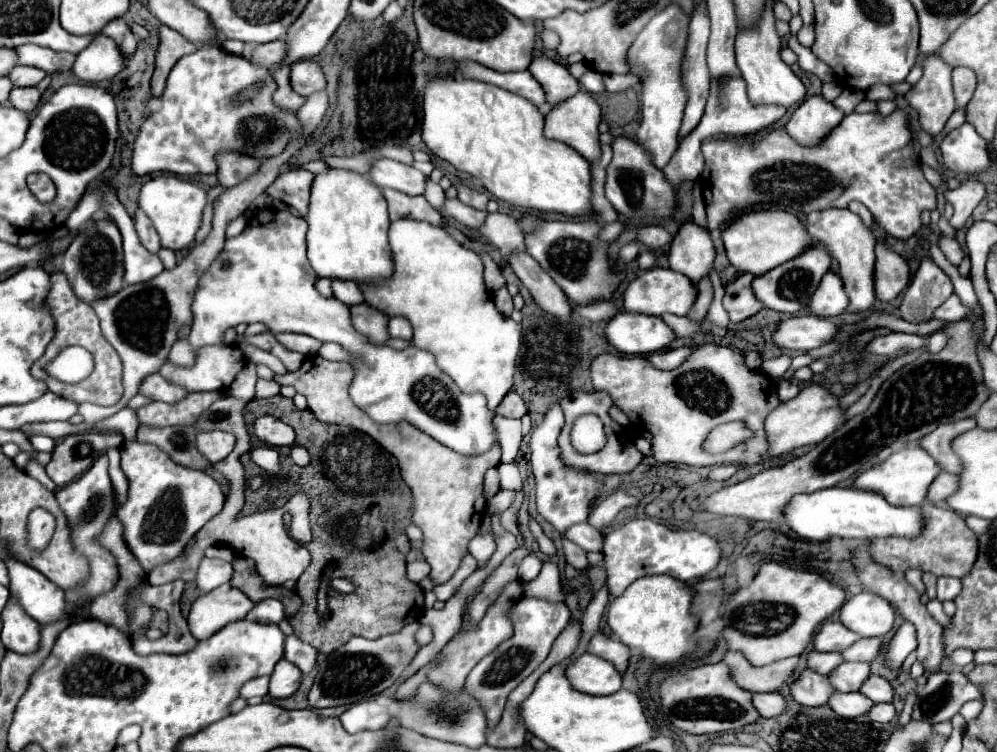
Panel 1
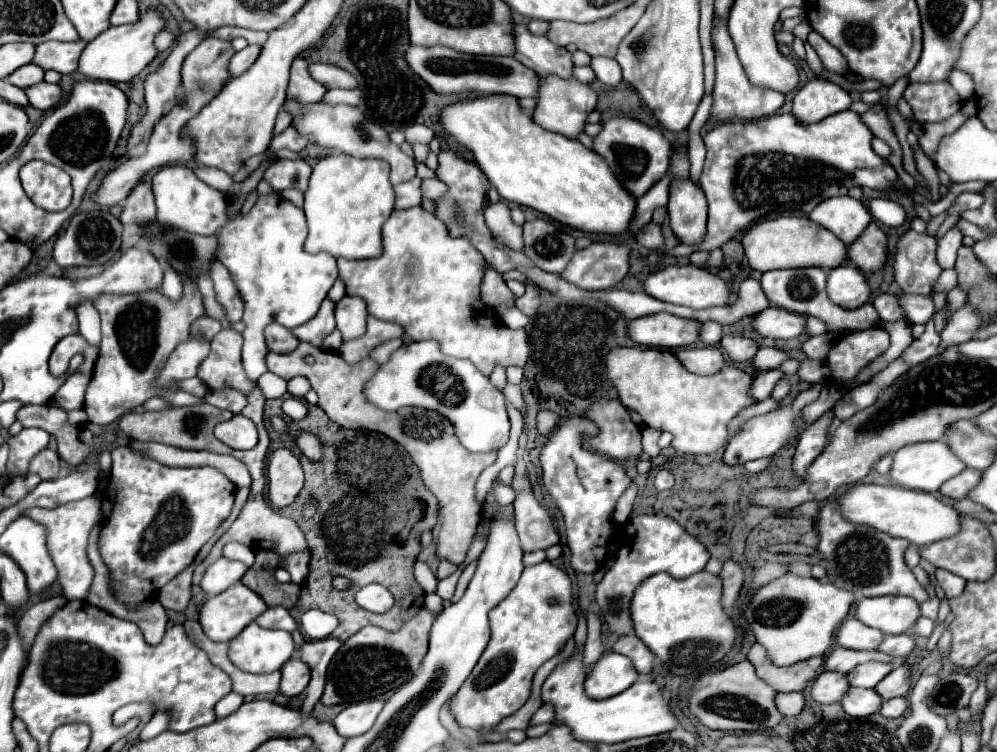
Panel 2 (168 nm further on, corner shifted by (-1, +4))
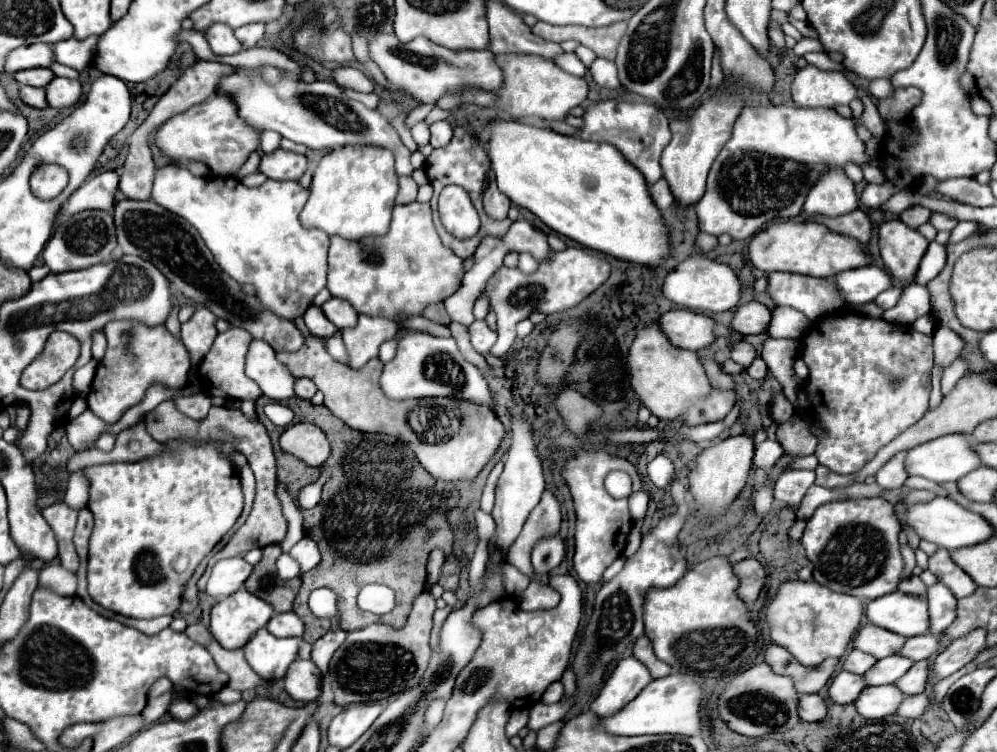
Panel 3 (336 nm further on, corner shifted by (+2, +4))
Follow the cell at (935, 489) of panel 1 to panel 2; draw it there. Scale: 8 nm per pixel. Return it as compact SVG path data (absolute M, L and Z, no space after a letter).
M967 468L961 474L957 474L955 478L947 480L941 486L941 494L949 496L949 498L955 498L955 500L965 498L977 486L977 480L981 480L981 472L977 472L973 468Z

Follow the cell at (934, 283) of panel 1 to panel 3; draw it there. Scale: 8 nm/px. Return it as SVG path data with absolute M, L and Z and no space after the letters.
M902 220L880 224L880 256L890 276L898 282L914 282L928 244L918 230L908 228Z

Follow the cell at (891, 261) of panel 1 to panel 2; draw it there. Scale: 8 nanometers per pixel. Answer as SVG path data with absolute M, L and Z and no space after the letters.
M869 224L849 248L849 260L863 272L875 272L887 258L887 236L877 224Z

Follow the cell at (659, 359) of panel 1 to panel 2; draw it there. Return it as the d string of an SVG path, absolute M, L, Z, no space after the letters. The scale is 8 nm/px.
M701 346L701 348L685 348L675 352L677 358L689 372L709 376L711 372L719 372L725 366L723 354L715 346Z

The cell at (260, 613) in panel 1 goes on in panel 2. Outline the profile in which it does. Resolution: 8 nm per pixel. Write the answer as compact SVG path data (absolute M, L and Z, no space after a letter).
M283 606L267 608L267 612L263 612L255 622L261 628L269 628L269 630L285 630L285 632L297 630L297 622L289 614L289 610L285 610Z

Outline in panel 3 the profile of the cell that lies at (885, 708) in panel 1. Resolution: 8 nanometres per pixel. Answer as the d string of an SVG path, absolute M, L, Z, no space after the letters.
M916 694L916 696L904 696L900 702L896 714L902 718L918 718L922 716L930 706L930 698L926 694Z

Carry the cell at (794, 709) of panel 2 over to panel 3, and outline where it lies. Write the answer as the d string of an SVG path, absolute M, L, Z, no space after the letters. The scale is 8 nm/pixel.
M802 694L798 698L798 716L806 722L818 722L826 716L826 702L818 694Z

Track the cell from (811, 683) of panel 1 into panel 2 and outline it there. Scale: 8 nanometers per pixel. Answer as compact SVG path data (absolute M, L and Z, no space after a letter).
M823 672L811 686L811 696L819 704L835 704L841 702L845 692L849 690L849 680L841 672Z

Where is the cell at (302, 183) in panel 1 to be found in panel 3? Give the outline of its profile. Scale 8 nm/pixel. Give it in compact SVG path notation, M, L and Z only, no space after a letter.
M274 150L272 154L264 154L262 156L262 162L260 162L260 172L266 174L268 178L272 180L300 180L304 176L308 168L308 162L306 162L306 156L302 154L296 154L296 152L286 152L286 150Z

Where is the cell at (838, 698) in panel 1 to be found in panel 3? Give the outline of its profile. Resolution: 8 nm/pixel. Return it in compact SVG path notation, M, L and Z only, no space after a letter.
M868 686L862 690L862 694L856 698L854 706L856 712L864 718L884 718L888 714L894 714L894 708L902 702L902 696L898 688L890 686Z

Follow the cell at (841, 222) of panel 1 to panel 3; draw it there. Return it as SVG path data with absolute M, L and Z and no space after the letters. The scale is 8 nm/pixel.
M832 168L822 180L810 190L804 204L806 216L828 216L836 218L858 208L858 198L852 180L840 168Z

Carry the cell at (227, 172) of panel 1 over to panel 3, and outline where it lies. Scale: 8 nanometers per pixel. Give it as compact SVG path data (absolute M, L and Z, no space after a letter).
M216 92L210 100L182 112L180 116L172 116L162 128L156 132L158 148L174 160L198 160L204 162L212 174L216 176L234 176L238 168L248 160L248 156L258 150L260 136L256 128L248 126L240 116L236 102L230 100L228 94Z

